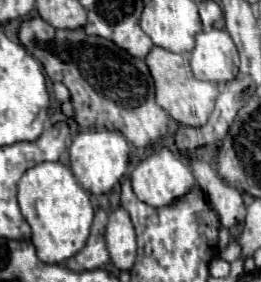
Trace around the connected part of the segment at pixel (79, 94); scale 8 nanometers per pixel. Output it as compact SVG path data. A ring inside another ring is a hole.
M40 17L26 19L18 37L28 53L44 65L46 75L68 87L76 123L82 129L116 129L134 147L148 147L168 135L170 115L154 101L154 81L142 59L132 57L108 39L86 35L84 29L56 29Z

